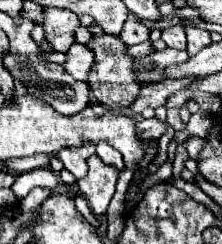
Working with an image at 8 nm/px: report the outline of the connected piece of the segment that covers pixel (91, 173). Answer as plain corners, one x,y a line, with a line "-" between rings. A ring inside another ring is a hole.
98,155
88,157
88,175
78,181
80,193
88,199
94,215
102,215
108,209
108,203
114,195
118,169
104,165

